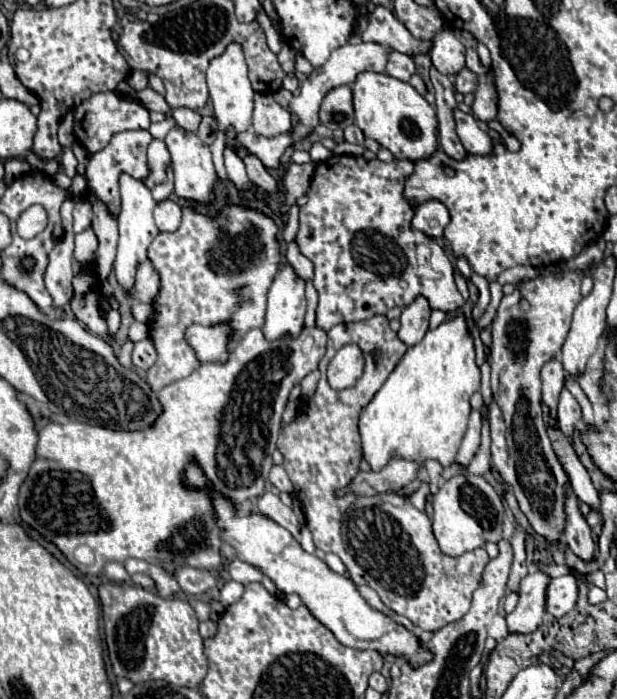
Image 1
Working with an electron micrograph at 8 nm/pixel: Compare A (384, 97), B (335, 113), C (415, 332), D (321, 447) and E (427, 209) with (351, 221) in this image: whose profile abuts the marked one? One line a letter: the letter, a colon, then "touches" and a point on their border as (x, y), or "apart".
A: touches (405, 159)
B: apart
C: touches (416, 298)
D: touches (356, 321)
E: touches (420, 230)

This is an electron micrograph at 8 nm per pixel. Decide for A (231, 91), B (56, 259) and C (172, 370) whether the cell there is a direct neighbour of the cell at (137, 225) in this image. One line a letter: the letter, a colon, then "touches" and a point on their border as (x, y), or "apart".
A: apart
B: apart
C: touches (150, 244)

